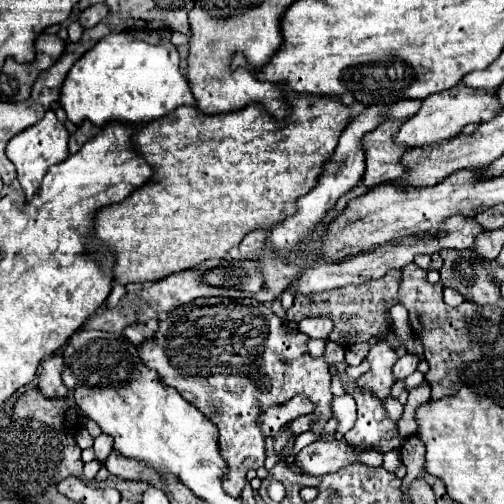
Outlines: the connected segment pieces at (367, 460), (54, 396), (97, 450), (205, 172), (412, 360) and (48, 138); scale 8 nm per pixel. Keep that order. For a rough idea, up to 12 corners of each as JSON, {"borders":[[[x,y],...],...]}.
{"borders":[[[342,440],[312,442],[294,454],[310,476],[338,472],[352,462],[382,466],[372,448],[354,452]],[[62,356],[42,362],[40,392],[50,400],[66,400],[60,378]],[[100,434],[94,440],[94,454],[104,462],[112,452],[112,438]],[[338,98],[178,106],[132,134],[152,178],[94,214],[114,282],[222,260],[296,212]],[[414,354],[398,358],[392,372],[396,380],[404,380],[418,366]],[[48,110],[16,134],[6,156],[26,200],[68,158],[68,130]]]}

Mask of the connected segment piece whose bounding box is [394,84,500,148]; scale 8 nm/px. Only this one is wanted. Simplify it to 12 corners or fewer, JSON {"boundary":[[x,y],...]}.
{"boundary":[[464,84],[422,100],[394,144],[442,144],[500,112],[496,94]]}

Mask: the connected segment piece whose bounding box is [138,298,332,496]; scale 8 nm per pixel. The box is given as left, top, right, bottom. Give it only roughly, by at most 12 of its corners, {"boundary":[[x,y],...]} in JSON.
{"boundary":[[252,298],[160,320],[144,364],[220,430],[224,490],[264,464],[260,416],[332,416],[324,356]]}

